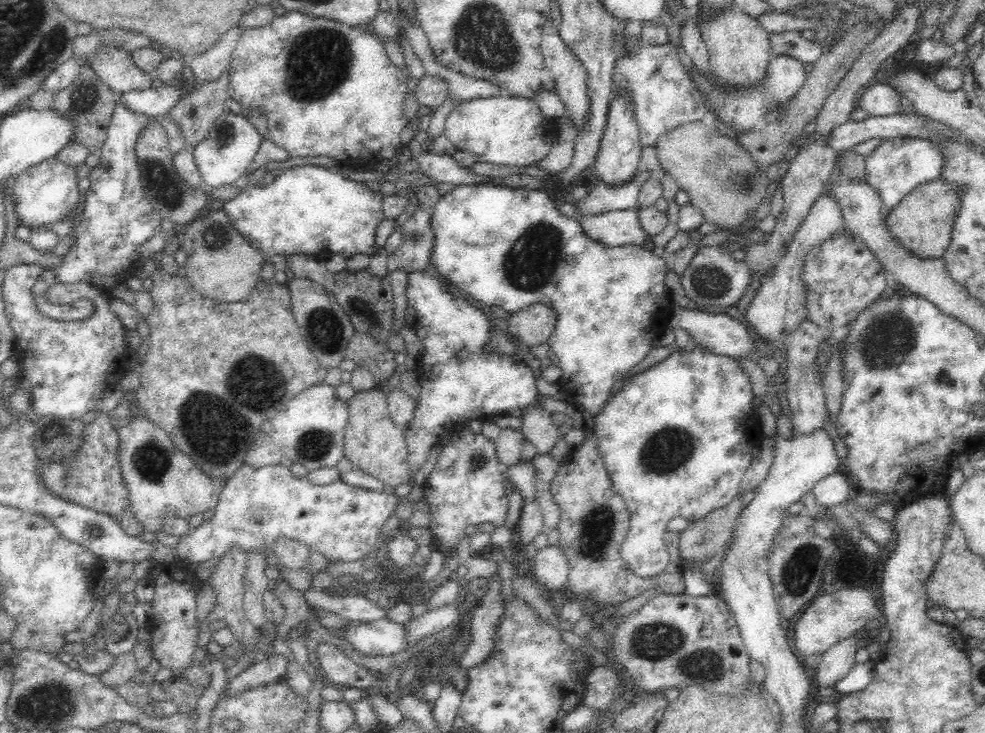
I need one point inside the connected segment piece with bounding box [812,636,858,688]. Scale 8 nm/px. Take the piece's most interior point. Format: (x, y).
(836, 662)

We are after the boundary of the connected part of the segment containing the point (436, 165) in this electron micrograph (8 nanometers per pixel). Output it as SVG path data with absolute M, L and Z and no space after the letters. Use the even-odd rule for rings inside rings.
M431 151L420 152L418 158L419 171L437 182L448 185L472 185L488 182L488 176L472 173L468 167L452 159L452 155L436 154Z

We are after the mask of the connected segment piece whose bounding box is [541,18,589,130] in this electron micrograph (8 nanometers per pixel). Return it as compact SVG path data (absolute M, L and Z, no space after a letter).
M549 18L544 23L541 35L541 51L545 69L554 78L555 93L565 104L565 114L572 121L572 125L576 125L576 129L579 130L585 123L585 116L589 109L587 93L588 71L586 71L580 60L572 53L572 49L564 43L564 39L560 37L560 33L558 32L558 27Z

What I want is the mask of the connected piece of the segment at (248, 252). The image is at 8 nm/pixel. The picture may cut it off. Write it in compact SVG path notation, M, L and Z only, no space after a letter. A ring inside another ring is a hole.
M224 210L201 213L179 230L180 248L187 256L184 267L187 273L187 282L203 296L212 298L220 303L241 302L245 300L256 288L261 279L263 264L267 261L264 254L256 250L230 222ZM210 226L224 226L228 242L222 248L210 248L204 242L204 234Z

